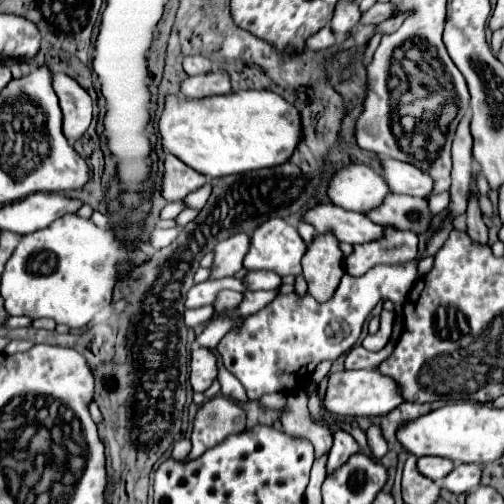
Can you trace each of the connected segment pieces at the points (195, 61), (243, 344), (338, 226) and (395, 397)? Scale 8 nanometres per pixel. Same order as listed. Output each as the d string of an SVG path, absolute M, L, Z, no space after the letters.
M186 56L184 58L184 72L188 76L198 76L198 74L208 74L210 72L210 64L206 58L202 56Z
M412 260L402 266L374 266L360 278L344 274L330 302L318 302L310 298L310 292L302 296L296 292L278 294L268 306L246 316L238 328L222 338L218 352L226 370L242 382L250 400L268 392L290 394L296 388L302 390L318 362L336 360L356 344L364 320L382 298L392 300L396 312L402 310L402 302L418 278L416 266L418 262Z
M318 204L304 214L306 222L310 222L318 234L326 234L332 230L340 242L348 244L366 244L374 242L374 238L382 238L384 228L380 224L370 222L364 214L342 210L334 204Z
M342 370L328 376L328 390L326 390L326 410L340 414L340 416L386 416L400 404L404 404L404 396L400 386L394 378L380 374L378 370Z

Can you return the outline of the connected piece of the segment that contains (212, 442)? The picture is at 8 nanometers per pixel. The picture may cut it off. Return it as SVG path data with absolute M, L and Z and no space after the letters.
M214 396L196 412L190 458L202 456L206 450L224 442L230 434L240 434L244 428L246 412L240 408L240 404L226 396Z

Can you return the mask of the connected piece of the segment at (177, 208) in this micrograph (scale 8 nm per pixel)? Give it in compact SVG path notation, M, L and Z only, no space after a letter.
M184 200L168 202L168 204L166 204L166 208L160 212L160 216L162 216L162 218L166 218L166 220L168 220L168 218L176 218L176 216L178 216L182 210L186 210L186 208L188 208L188 206L186 206L186 202L184 202Z

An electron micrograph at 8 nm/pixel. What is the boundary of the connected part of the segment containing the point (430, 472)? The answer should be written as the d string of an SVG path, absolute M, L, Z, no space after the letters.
M418 458L418 470L434 482L446 478L452 472L452 468L454 462L450 462L448 458Z

